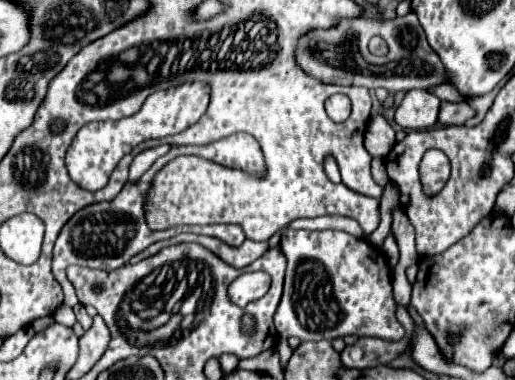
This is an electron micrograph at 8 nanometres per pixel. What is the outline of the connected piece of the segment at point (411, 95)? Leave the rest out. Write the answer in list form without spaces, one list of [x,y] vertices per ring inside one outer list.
[[[408,90],[398,106],[396,122],[402,128],[428,128],[438,120],[440,100],[426,90]]]

